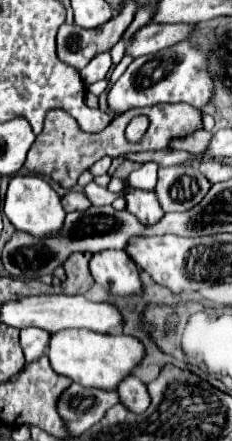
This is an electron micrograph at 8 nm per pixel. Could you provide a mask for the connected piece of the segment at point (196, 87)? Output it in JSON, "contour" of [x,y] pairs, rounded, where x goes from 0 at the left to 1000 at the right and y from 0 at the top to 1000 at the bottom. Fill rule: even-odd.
{"contour":[[[780,93],[668,125],[573,134],[565,147],[539,156],[539,166],[504,179],[504,188],[461,206],[461,238],[487,261],[539,256],[547,247],[573,247],[573,243],[634,243],[677,234],[772,234],[772,229],[797,229],[858,247],[909,224],[909,206],[918,206],[918,179],[892,152],[892,125],[823,107],[823,98]]]}

